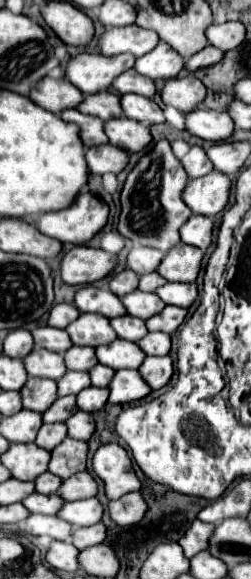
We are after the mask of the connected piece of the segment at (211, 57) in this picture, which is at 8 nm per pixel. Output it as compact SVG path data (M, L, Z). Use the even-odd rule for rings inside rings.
M207 45L207 49L201 49L193 57L189 57L189 61L185 63L185 69L187 71L197 71L197 69L203 69L203 67L211 67L211 65L219 63L221 57L223 57L221 49L217 49L213 45Z

